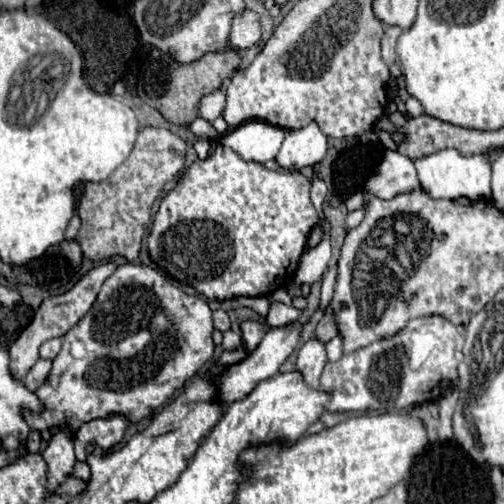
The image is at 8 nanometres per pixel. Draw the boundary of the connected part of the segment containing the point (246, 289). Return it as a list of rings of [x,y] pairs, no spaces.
[[[217,144],[211,154],[205,158],[205,160],[195,160],[187,170],[185,174],[181,176],[181,180],[177,182],[177,186],[161,200],[161,206],[159,206],[159,212],[155,214],[155,220],[153,220],[153,228],[151,228],[151,234],[147,236],[147,252],[149,252],[149,258],[171,278],[175,278],[177,282],[181,284],[189,284],[193,286],[201,296],[209,298],[209,300],[231,300],[231,298],[239,298],[239,296],[267,296],[271,292],[275,292],[275,288],[281,286],[281,282],[285,280],[285,284],[289,282],[289,278],[293,278],[295,270],[297,270],[297,264],[299,264],[299,258],[305,250],[305,242],[307,242],[307,236],[311,232],[311,228],[315,226],[317,222],[317,210],[315,206],[311,204],[309,200],[309,188],[311,188],[311,182],[299,172],[299,170],[291,170],[291,172],[275,172],[275,170],[267,170],[263,164],[251,164],[251,162],[245,162],[241,160],[231,148],[223,146],[223,144]]]

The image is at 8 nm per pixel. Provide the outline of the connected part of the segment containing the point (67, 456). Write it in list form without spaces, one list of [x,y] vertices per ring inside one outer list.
[[[67,426],[59,428],[57,434],[51,436],[43,452],[43,458],[49,466],[49,490],[53,490],[73,472],[73,464],[75,464],[73,432]]]

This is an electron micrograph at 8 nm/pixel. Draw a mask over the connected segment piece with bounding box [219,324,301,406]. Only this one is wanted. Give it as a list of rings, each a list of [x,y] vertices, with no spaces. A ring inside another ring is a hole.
[[[297,324],[271,328],[263,336],[263,342],[259,344],[259,348],[255,348],[255,352],[251,352],[251,356],[247,356],[247,360],[241,360],[239,364],[235,364],[235,368],[227,368],[227,372],[223,372],[223,376],[219,376],[219,388],[223,388],[223,404],[229,406],[235,400],[243,400],[261,380],[267,380],[267,378],[279,374],[281,364],[291,356],[293,348],[297,346],[299,334],[301,334],[301,328]]]

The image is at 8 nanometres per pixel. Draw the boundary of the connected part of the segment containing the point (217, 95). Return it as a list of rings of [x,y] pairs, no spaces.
[[[219,88],[219,90],[201,98],[199,116],[205,118],[207,122],[213,122],[215,118],[219,118],[223,114],[223,108],[225,108],[225,90]]]

